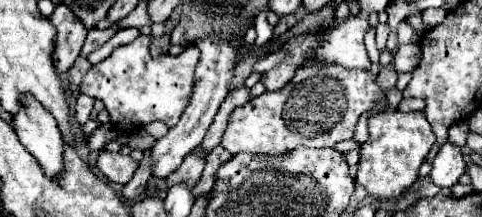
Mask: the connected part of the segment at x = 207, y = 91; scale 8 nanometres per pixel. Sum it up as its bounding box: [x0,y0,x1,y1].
[150,35,240,179]

